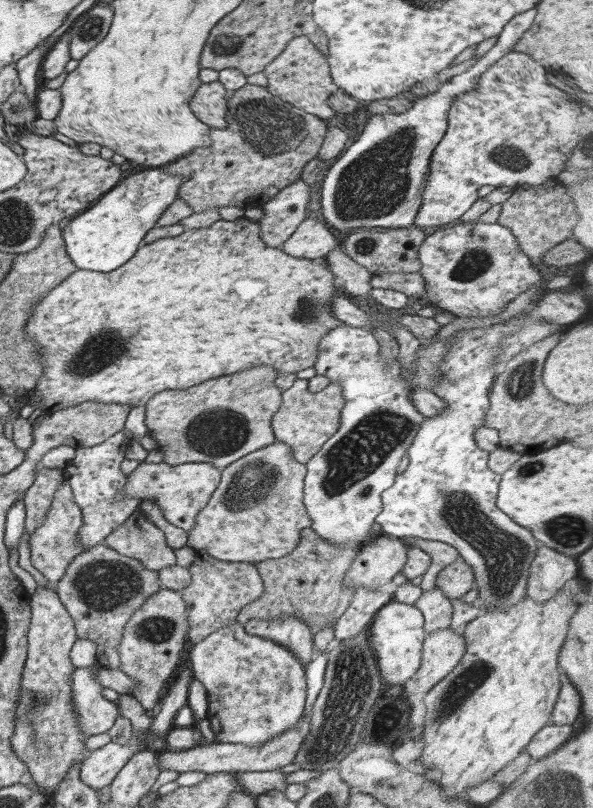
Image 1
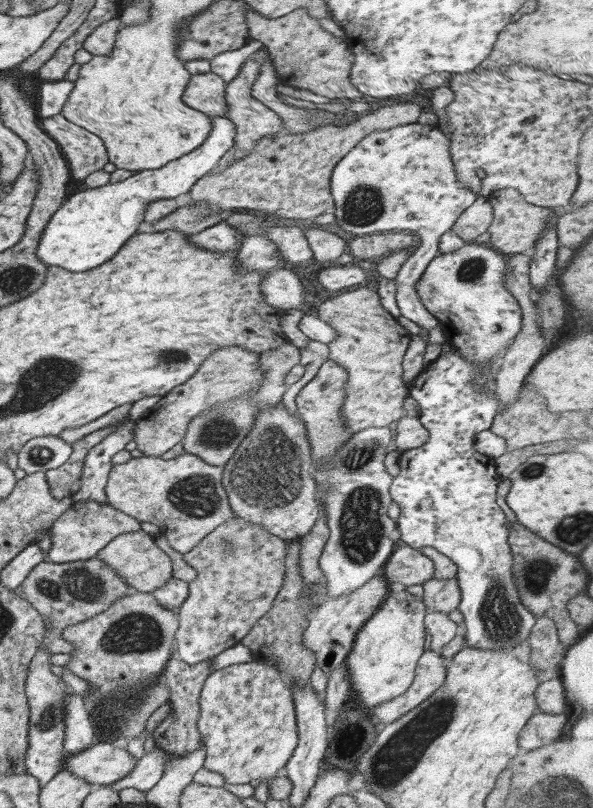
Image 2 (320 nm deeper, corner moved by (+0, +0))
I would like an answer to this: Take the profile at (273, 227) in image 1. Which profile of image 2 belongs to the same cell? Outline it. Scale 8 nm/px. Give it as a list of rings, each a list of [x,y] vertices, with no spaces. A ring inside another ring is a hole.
[[[242,235],[243,240],[236,254],[236,268],[240,272],[255,270],[265,273],[281,265],[276,246],[263,235]]]

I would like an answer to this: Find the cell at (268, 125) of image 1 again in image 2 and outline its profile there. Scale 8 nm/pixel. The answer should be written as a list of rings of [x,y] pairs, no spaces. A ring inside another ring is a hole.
[[[254,54],[249,55],[241,65],[238,75],[226,83],[224,88],[224,98],[225,103],[227,103],[225,116],[229,117],[236,126],[236,135],[233,146],[221,156],[221,160],[219,160],[216,168],[211,171],[221,172],[229,164],[241,159],[243,155],[247,154],[255,146],[257,140],[262,136],[283,132],[281,119],[278,117],[278,114],[275,114],[261,102],[251,97],[251,85],[258,72],[259,64],[255,62]]]

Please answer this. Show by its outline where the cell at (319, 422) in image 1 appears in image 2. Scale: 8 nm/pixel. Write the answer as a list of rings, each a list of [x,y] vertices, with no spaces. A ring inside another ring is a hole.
[[[367,287],[343,292],[335,298],[319,303],[316,318],[326,322],[335,331],[333,342],[328,345],[307,340],[305,348],[299,350],[300,362],[304,367],[301,379],[287,386],[282,394],[285,408],[298,418],[294,403],[299,389],[311,380],[326,359],[335,362],[347,372],[347,382],[341,407],[345,430],[349,434],[370,426],[385,427],[393,420],[399,419],[404,410],[401,403],[408,396],[402,375],[402,359],[410,340],[408,333],[397,320],[380,306],[377,293]]]

